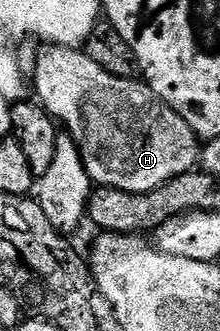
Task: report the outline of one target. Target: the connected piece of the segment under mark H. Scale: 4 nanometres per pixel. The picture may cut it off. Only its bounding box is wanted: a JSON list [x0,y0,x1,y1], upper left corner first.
[31,45,199,193]

